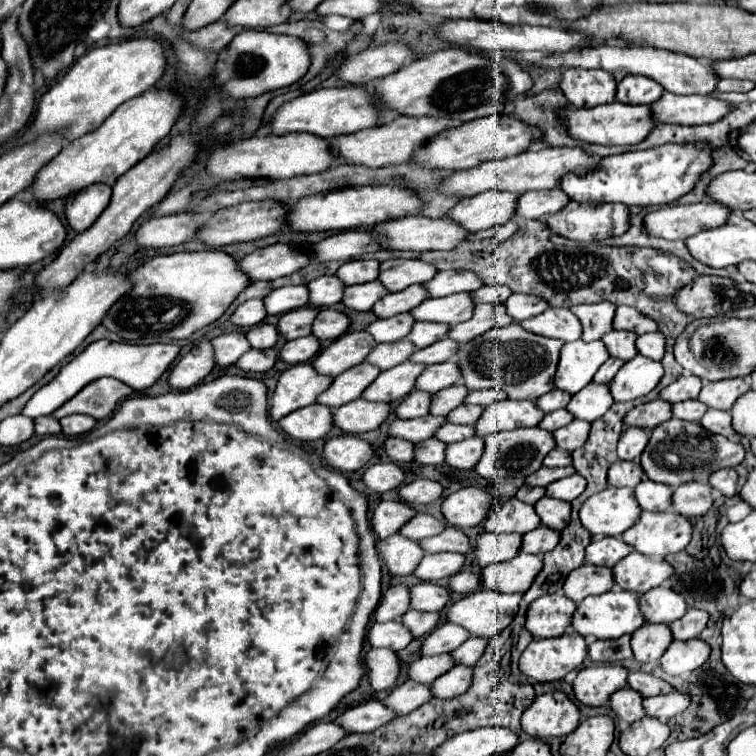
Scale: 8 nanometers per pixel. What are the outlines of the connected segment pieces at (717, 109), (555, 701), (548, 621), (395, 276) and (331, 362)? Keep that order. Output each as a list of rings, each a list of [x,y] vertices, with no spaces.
[[[664,93],[664,99],[654,103],[654,115],[662,123],[678,123],[678,125],[702,125],[716,123],[724,115],[732,111],[732,103],[704,97],[704,95],[670,95]]]
[[[564,691],[538,695],[522,713],[522,729],[532,737],[564,737],[580,725],[580,711]]]
[[[546,595],[536,599],[526,613],[526,629],[534,637],[558,637],[570,625],[576,605],[566,595]]]
[[[390,259],[380,265],[380,281],[390,291],[402,291],[414,283],[426,283],[438,273],[436,267],[418,259]]]
[[[368,331],[344,333],[342,337],[332,341],[326,349],[322,349],[320,355],[314,357],[312,365],[322,375],[336,377],[346,369],[360,365],[374,347],[376,347],[376,341]]]

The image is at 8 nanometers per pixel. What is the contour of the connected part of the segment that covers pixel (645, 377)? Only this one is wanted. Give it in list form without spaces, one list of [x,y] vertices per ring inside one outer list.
[[[636,355],[618,371],[610,383],[614,401],[634,401],[648,395],[664,377],[664,367],[658,361],[650,361],[644,355]]]

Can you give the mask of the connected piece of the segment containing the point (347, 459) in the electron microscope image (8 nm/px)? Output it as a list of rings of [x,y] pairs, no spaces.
[[[340,435],[326,441],[324,457],[338,471],[358,471],[374,457],[374,449],[358,435]]]

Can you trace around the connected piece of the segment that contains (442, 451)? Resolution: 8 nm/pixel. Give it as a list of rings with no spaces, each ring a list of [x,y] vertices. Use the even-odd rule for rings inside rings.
[[[426,439],[426,443],[416,445],[414,461],[422,465],[442,465],[446,459],[446,443],[438,439]]]

